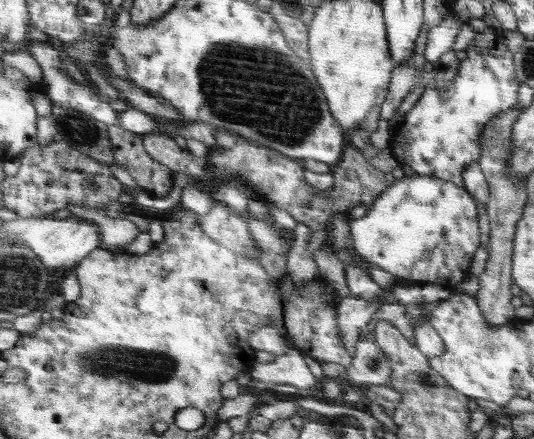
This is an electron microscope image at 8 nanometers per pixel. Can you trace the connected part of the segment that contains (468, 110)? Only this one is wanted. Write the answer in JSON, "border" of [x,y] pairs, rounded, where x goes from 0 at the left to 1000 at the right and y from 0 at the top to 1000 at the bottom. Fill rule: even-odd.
{"border":[[[912,64],[904,73],[891,73],[888,96],[865,118],[865,139],[858,169],[835,207],[824,203],[798,203],[775,244],[753,269],[747,292],[747,312],[736,319],[734,346],[742,353],[747,376],[762,376],[775,387],[779,399],[798,399],[828,405],[854,419],[871,424],[865,410],[869,383],[899,362],[899,305],[910,292],[914,273],[959,251],[970,232],[970,196],[961,153],[961,121],[951,114],[944,73]]]}

